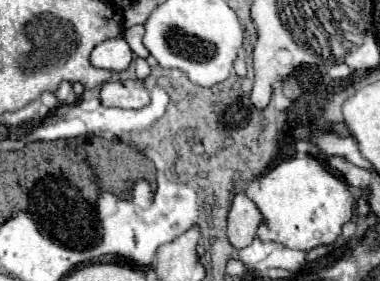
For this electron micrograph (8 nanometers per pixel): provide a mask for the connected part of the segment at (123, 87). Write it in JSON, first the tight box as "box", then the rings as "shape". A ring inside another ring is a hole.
{"box":[99,80,149,108],"shape":[[[109,80],[99,92],[103,106],[143,108],[149,104],[149,90],[143,80]]]}

